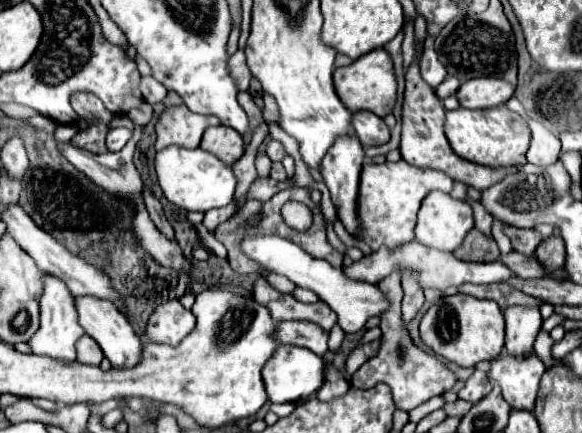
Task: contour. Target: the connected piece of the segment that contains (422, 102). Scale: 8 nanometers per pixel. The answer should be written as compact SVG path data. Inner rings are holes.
M418 59L412 63L412 67L406 71L406 89L404 89L404 101L402 101L402 143L400 143L400 153L402 159L408 161L410 165L416 167L430 167L446 173L454 181L462 181L466 185L476 187L478 191L486 189L488 185L500 181L504 175L516 171L516 167L484 167L476 165L472 161L464 161L462 157L456 157L446 135L444 135L444 107L440 99L436 97L434 89L428 87L420 79L420 69L418 69Z

